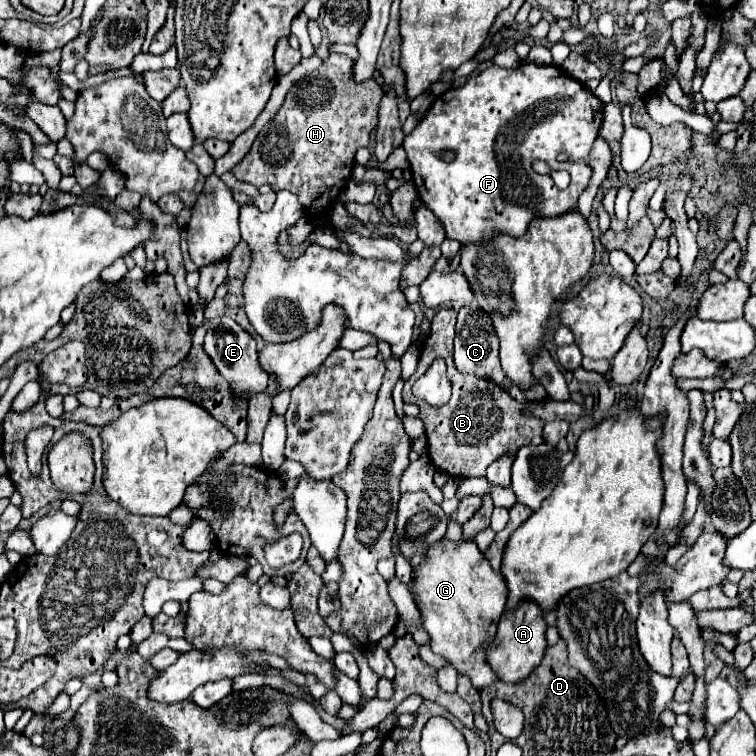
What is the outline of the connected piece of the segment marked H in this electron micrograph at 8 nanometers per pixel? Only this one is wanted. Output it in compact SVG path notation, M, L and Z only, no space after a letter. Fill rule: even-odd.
M333 53L323 59L319 69L303 75L289 89L275 117L259 131L251 151L233 169L233 175L255 187L271 185L273 191L287 189L299 197L307 215L323 215L323 209L331 207L333 197L339 195L351 177L355 151L369 145L383 97L377 81L357 85L351 77L351 67L353 59Z

